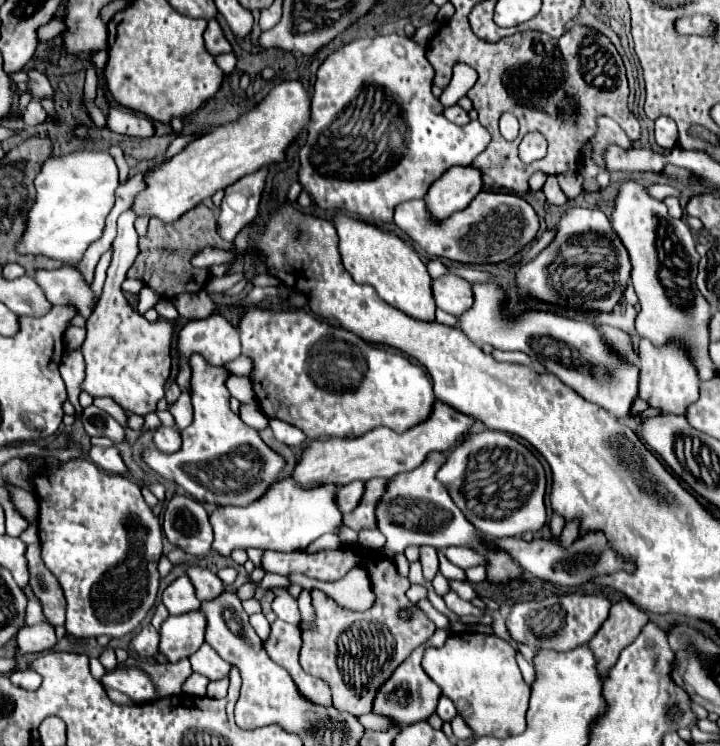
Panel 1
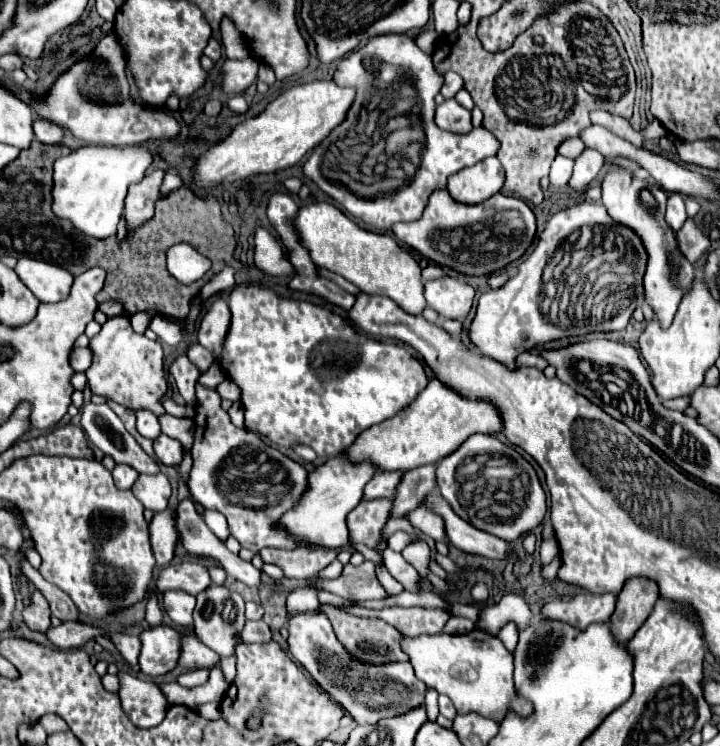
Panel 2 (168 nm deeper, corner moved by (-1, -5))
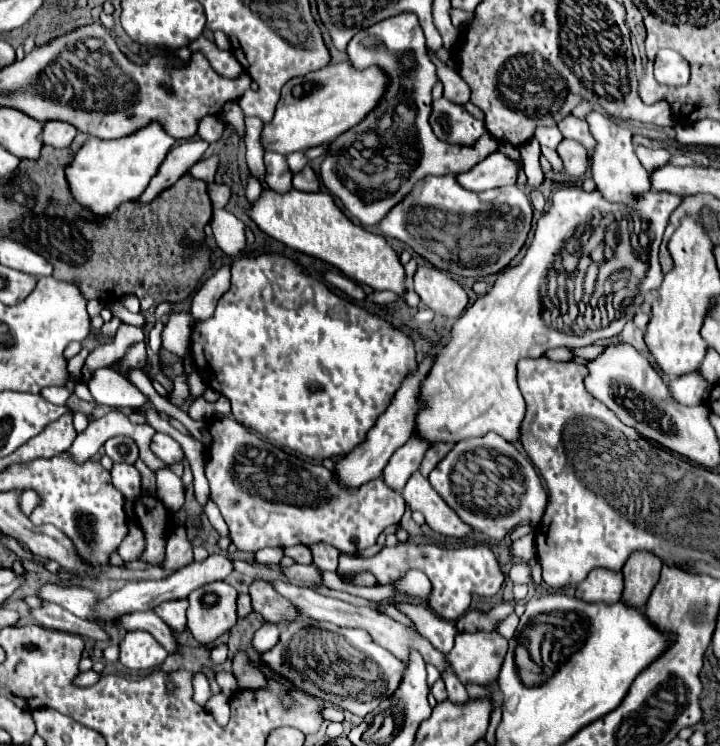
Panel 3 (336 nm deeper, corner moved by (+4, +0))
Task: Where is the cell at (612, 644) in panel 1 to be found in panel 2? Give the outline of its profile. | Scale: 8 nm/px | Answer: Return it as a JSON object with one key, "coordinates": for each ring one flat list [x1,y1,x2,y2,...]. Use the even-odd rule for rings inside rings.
{"coordinates":[[638,577,628,581,616,599,616,611,608,623,614,639,618,643,628,643,652,613,656,601,658,593,654,581,644,581]]}

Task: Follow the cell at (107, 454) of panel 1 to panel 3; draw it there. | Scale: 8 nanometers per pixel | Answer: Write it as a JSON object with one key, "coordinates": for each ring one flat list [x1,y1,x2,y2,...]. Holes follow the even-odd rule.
{"coordinates":[[113,464,111,468,113,486,125,496,127,502,133,502,141,494,141,474,131,464]]}

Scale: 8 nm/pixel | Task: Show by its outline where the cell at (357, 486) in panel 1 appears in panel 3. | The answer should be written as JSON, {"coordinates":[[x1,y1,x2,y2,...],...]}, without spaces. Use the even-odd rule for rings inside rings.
{"coordinates":[[415,434,409,438,407,444,403,444,389,460,387,468,383,470,383,480,389,488,401,492,407,484,409,476,419,468,425,452,431,448,429,440,425,440,421,434]]}

